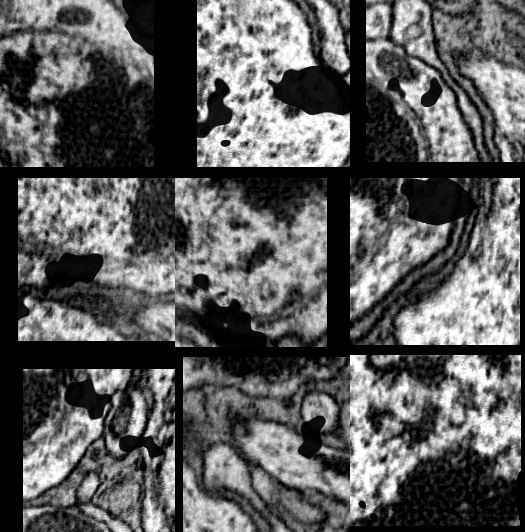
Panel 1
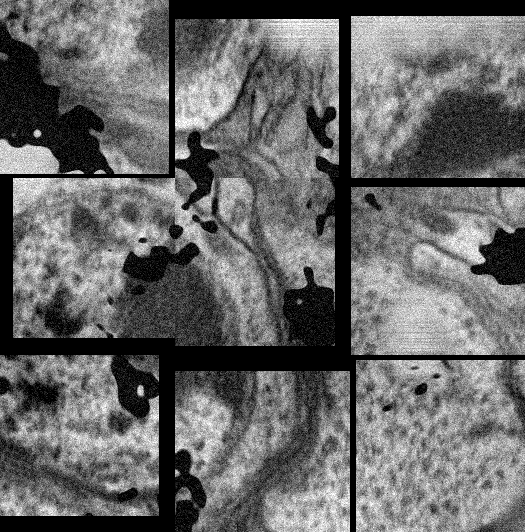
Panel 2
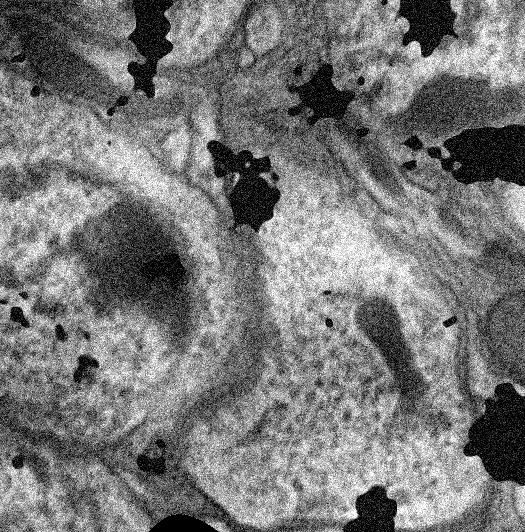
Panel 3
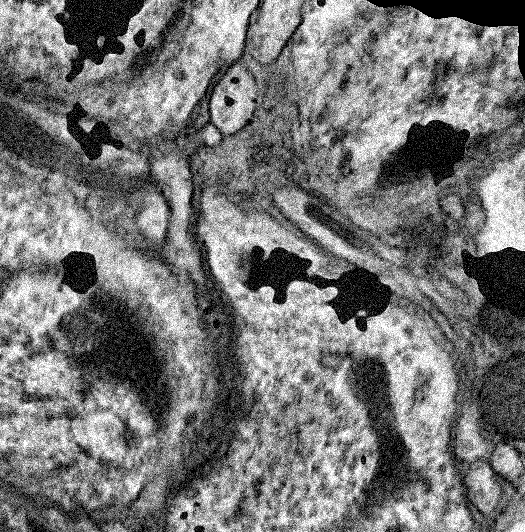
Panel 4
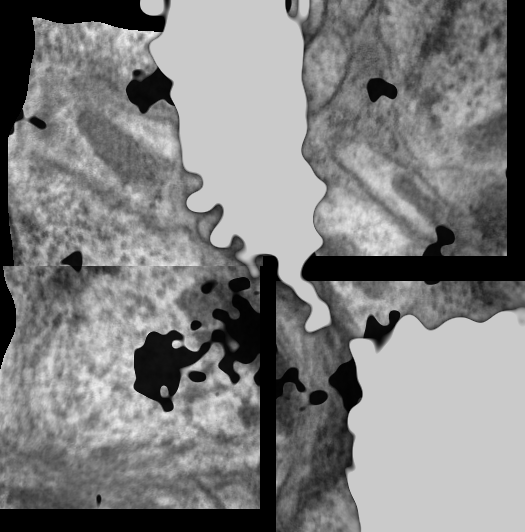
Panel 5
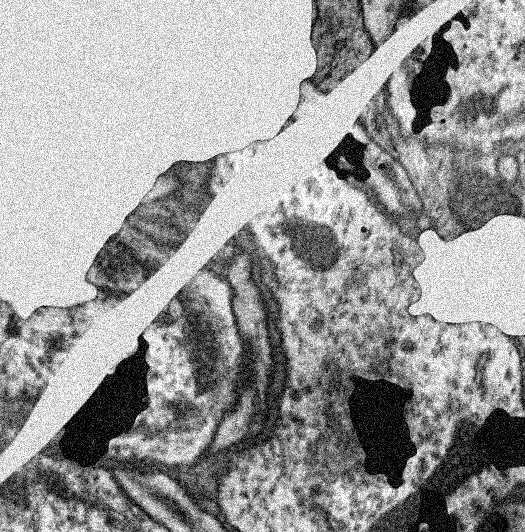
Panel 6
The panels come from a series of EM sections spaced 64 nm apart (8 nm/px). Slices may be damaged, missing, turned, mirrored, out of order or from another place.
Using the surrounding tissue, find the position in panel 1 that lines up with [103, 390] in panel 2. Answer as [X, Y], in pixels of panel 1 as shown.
[229, 226]

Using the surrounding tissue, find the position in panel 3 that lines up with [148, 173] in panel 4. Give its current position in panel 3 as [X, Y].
[175, 97]

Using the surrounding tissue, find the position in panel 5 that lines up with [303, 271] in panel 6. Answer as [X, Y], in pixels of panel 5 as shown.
[363, 300]

